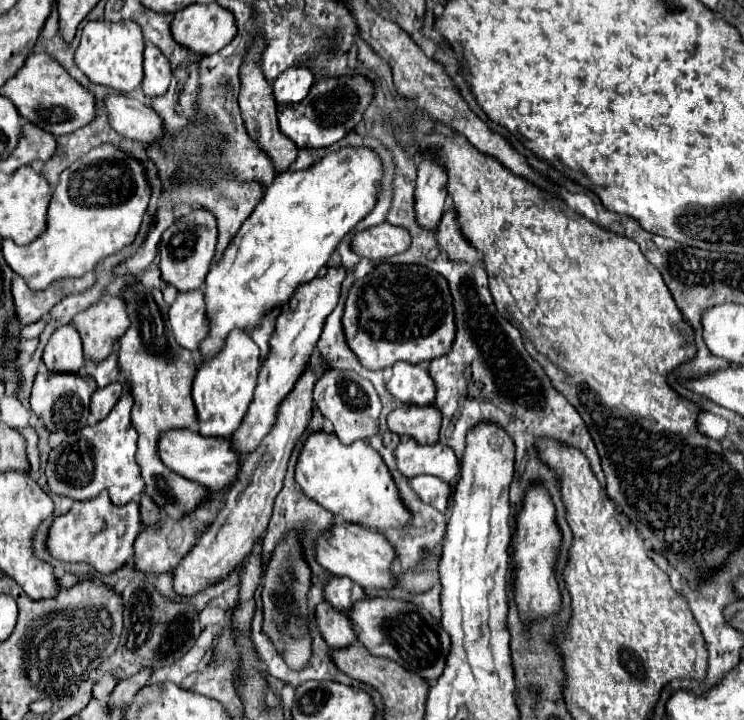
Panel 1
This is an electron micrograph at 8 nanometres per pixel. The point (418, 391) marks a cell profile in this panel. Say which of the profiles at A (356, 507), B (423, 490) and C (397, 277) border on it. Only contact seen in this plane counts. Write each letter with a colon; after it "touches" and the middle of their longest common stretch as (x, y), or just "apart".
A: apart
B: apart
C: touches (409, 362)

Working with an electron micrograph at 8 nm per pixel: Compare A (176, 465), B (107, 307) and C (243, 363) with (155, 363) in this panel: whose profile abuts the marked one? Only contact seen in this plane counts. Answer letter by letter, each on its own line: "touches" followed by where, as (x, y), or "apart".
A: touches (172, 469)
B: touches (128, 317)
C: touches (192, 398)

